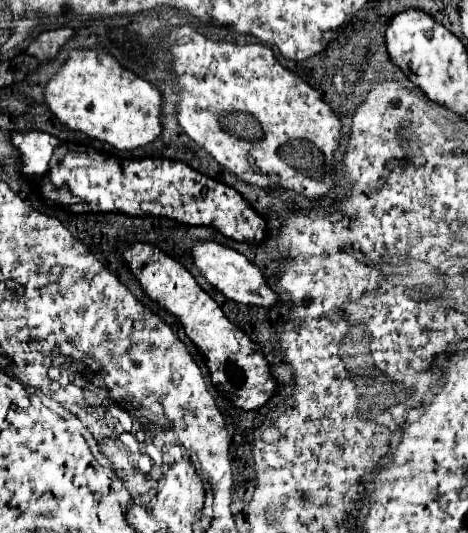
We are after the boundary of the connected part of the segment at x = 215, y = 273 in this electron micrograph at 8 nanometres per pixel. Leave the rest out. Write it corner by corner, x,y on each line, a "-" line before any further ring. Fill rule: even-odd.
195,242
191,246
191,254
193,254
193,262
201,270
201,274
229,300
235,300
241,304
265,306
265,308
273,308
279,304
279,296
275,290
269,288
265,274
259,270
257,264
247,260
241,252
227,248
223,244
217,244
217,242

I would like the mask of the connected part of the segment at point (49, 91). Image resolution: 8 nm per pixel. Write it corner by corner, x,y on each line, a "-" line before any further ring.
73,50
69,60
45,84
45,102
59,122
117,150
151,144
163,132
161,92
101,50

